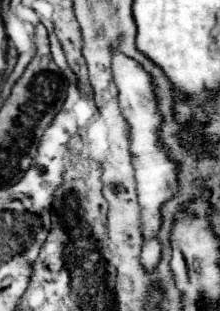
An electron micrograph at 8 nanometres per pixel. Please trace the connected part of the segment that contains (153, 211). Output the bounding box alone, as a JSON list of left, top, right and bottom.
[113,53,177,271]

